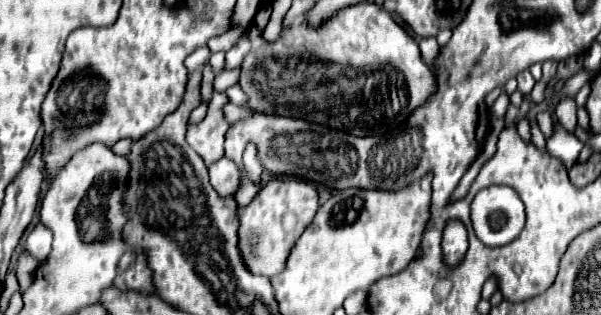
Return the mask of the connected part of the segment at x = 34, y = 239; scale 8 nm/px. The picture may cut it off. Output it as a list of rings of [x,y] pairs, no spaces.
[[[37,223],[35,229],[29,233],[27,237],[27,245],[25,249],[39,261],[45,261],[47,255],[51,253],[51,241],[53,241],[53,235],[49,231],[49,227],[43,227],[43,223]]]

